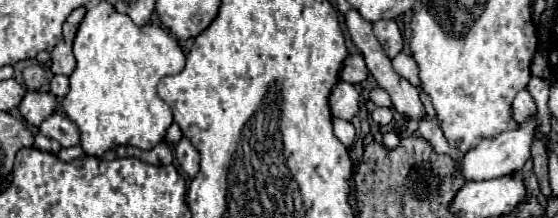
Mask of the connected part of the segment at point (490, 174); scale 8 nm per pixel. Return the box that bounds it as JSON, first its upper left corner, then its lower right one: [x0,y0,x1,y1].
[454,115,538,181]

